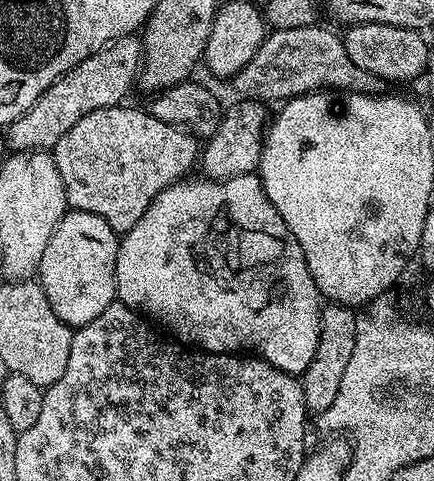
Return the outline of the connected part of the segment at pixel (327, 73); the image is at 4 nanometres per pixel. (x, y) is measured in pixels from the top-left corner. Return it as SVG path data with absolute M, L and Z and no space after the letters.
M319 25L265 34L258 53L254 53L251 61L234 76L234 83L237 96L257 101L287 101L297 95L320 93L325 89L332 93L375 95L386 87L385 80L366 69L358 69L358 65L350 61L350 53L346 53L339 34L335 35Z

